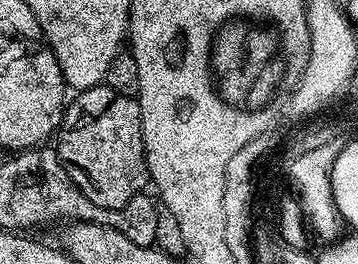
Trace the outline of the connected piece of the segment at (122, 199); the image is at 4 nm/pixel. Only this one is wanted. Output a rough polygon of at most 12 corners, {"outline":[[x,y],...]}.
{"outline":[[76,92],[53,148],[94,205],[149,185],[138,100]]}

